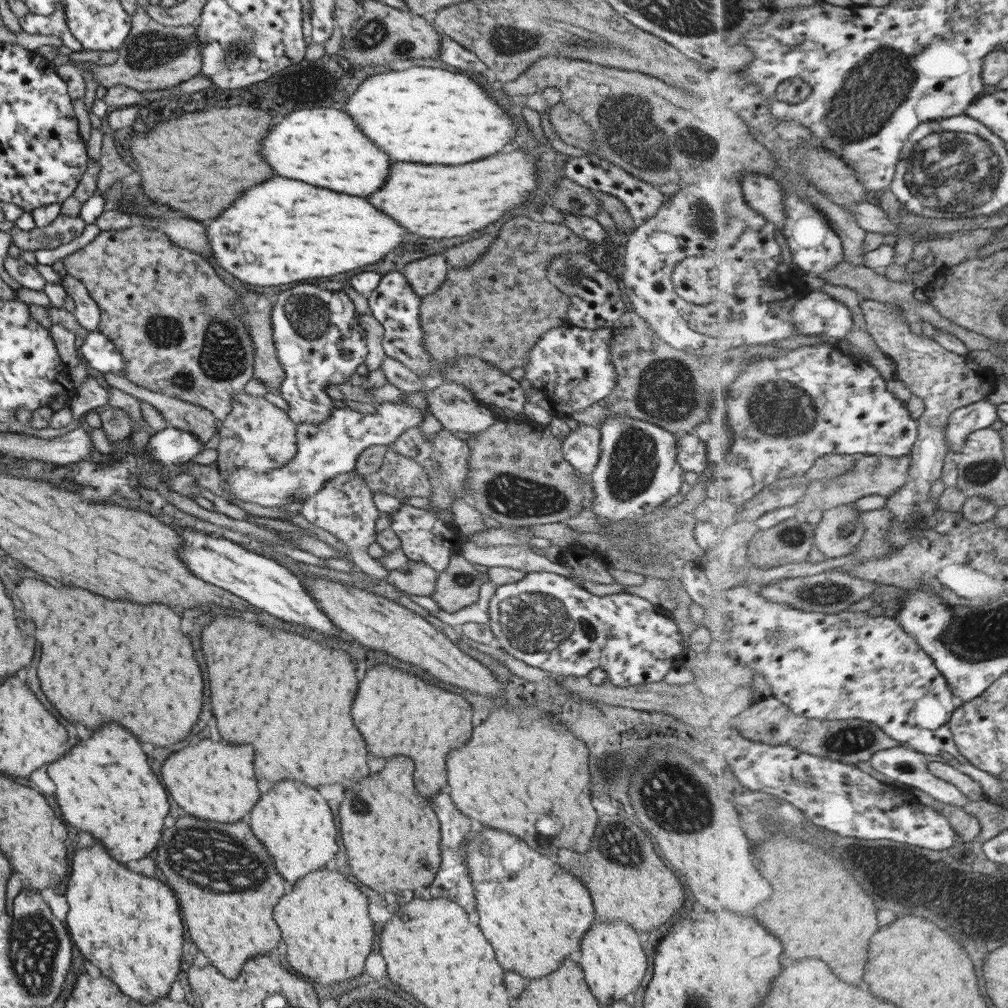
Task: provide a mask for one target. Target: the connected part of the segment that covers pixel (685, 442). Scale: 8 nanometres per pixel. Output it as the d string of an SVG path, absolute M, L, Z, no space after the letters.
M683 434L676 443L677 463L687 473L701 473L709 469L704 443L694 434Z

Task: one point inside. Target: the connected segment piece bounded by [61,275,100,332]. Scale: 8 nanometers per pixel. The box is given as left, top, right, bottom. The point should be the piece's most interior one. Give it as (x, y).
(87, 312)

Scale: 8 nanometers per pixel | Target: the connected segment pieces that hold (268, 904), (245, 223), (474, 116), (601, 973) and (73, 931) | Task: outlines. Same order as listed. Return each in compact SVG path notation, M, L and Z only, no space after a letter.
M190 816L166 828L156 850L156 864L176 892L184 926L198 950L228 980L240 974L246 960L274 952L280 942L280 928L272 912L289 887L272 866L272 857L268 856L248 824L220 826L220 822L196 820Z
M274 176L272 180L254 186L252 190L246 190L230 208L221 212L220 216L208 220L206 228L213 250L212 256L220 266L238 280L254 286L280 286L350 272L354 268L382 260L408 238L408 230L404 230L384 212L376 210L366 198L336 194L332 190L316 188L306 182L282 176Z
M414 66L410 70L400 70L398 72L392 70L386 70L386 74L378 74L378 76L372 76L368 78L360 88L358 92L346 102L344 110L356 120L356 124L364 130L364 134L368 134L368 138L372 138L372 142L376 142L376 146L380 146L392 160L398 160L398 162L420 162L420 164L466 164L466 162L474 162L474 160L480 160L480 158L488 158L496 152L500 152L518 132L518 122L506 112L506 110L500 110L500 106L496 104L496 100L480 86L476 84L472 78L468 78L466 74L457 74L450 72L450 70L442 70L441 67L432 68L428 66Z
M610 922L594 924L584 936L580 966L584 970L584 978L590 986L590 992L602 1006L624 1001L627 994L636 992L642 986L642 980L648 972L648 962L638 935L639 932L626 922Z
M96 844L76 850L66 898L70 904L68 930L86 960L94 962L120 992L136 1002L152 1004L168 996L184 954L184 928L178 902L168 886L156 878L130 872Z

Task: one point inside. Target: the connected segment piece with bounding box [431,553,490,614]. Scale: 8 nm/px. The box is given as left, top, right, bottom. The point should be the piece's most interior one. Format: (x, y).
(458, 585)

